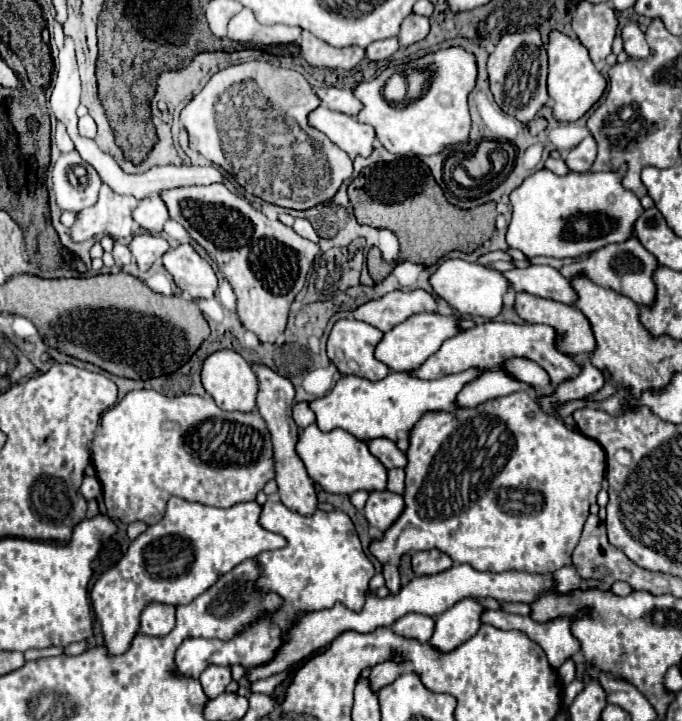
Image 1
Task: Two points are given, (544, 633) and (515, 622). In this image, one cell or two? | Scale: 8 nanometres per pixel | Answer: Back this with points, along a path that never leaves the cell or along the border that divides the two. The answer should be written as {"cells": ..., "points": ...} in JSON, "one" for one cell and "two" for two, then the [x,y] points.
{"cells":"one","points":[[530,627]]}

